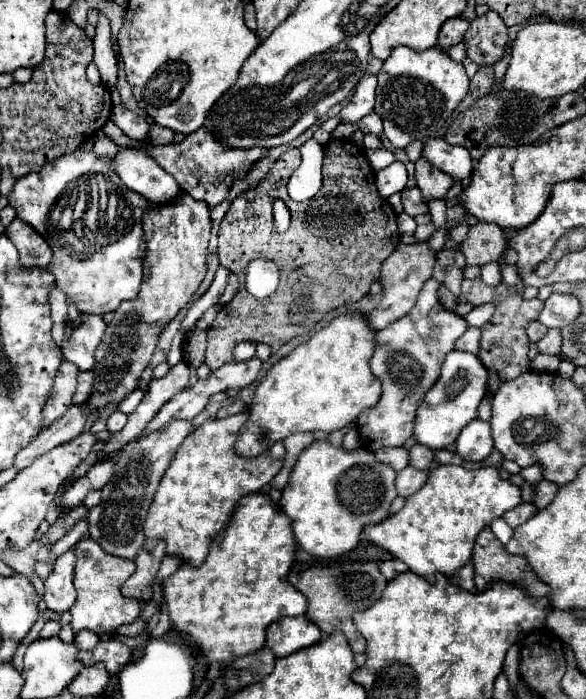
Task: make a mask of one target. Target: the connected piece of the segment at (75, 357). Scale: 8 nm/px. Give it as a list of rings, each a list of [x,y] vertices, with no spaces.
[[[79,314],[77,320],[67,324],[69,332],[63,338],[63,358],[77,364],[81,370],[91,370],[95,364],[95,350],[107,330],[103,316]]]

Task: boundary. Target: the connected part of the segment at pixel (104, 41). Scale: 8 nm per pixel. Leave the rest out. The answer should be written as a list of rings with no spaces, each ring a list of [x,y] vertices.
[[[103,14],[99,16],[99,24],[97,24],[93,42],[95,42],[93,62],[99,70],[101,79],[108,87],[115,88],[118,81],[118,62],[111,50],[111,26]]]

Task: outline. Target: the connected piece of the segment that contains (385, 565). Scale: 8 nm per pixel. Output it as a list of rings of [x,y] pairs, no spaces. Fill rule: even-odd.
[[[385,560],[385,562],[379,564],[379,568],[381,568],[381,572],[383,572],[383,576],[385,576],[387,580],[393,580],[393,578],[399,576],[401,572],[407,572],[407,570],[409,570],[401,560]]]

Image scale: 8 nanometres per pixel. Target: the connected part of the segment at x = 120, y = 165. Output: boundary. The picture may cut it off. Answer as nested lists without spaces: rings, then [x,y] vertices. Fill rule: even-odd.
[[[119,148],[111,158],[111,168],[127,188],[139,192],[149,202],[157,204],[157,200],[169,200],[169,196],[181,192],[173,176],[159,168],[155,160],[149,160],[139,148]]]

